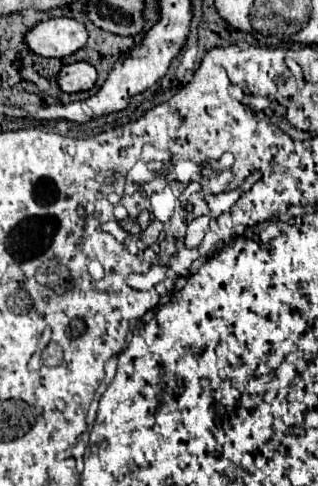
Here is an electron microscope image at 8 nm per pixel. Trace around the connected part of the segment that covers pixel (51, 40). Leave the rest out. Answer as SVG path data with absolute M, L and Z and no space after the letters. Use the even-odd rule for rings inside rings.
M59 17L47 19L35 25L33 31L27 31L23 43L41 57L67 57L81 49L87 41L87 29L75 19Z

